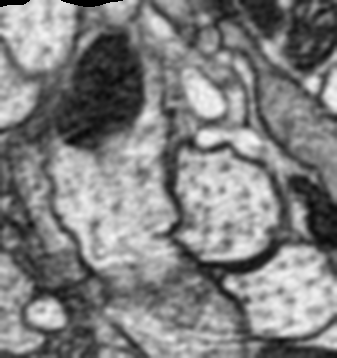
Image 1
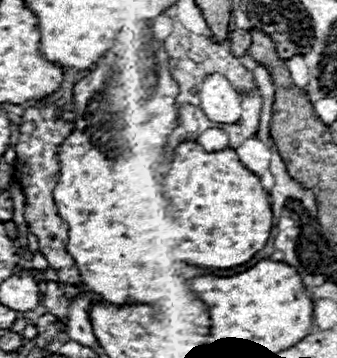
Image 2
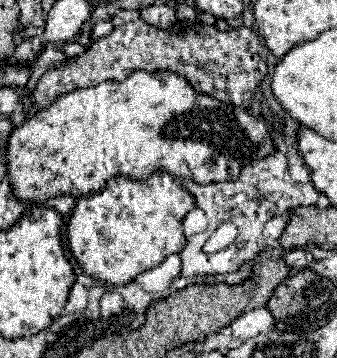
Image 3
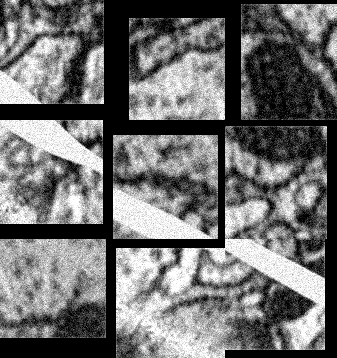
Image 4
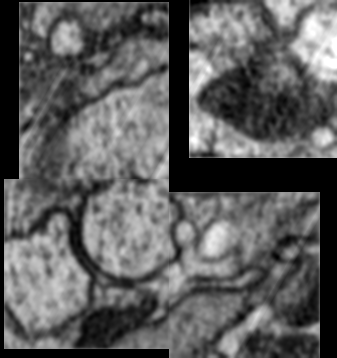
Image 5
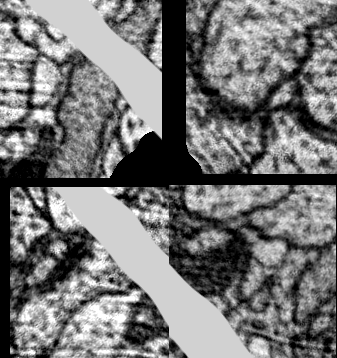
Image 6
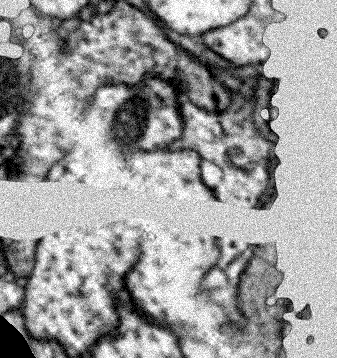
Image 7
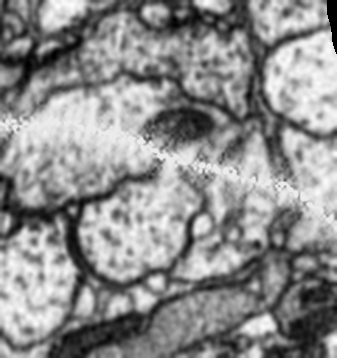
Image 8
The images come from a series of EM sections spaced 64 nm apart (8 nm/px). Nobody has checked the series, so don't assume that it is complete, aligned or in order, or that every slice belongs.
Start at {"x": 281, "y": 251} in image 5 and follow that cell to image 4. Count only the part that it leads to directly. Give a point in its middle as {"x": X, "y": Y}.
{"x": 279, "y": 237}

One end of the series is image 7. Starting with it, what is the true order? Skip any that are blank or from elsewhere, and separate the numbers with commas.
7, 8, 3, 6, 5, 2, 1, 4

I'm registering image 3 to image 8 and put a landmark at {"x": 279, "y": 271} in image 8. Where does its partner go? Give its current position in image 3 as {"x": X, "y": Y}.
{"x": 271, "y": 269}

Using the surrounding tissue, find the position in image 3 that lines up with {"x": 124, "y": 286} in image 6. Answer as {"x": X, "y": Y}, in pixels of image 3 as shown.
{"x": 206, "y": 83}

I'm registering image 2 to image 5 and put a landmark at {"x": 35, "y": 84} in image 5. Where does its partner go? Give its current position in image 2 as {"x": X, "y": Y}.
{"x": 58, "y": 330}

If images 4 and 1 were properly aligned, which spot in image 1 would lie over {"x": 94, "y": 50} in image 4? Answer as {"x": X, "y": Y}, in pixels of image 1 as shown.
{"x": 92, "y": 262}

